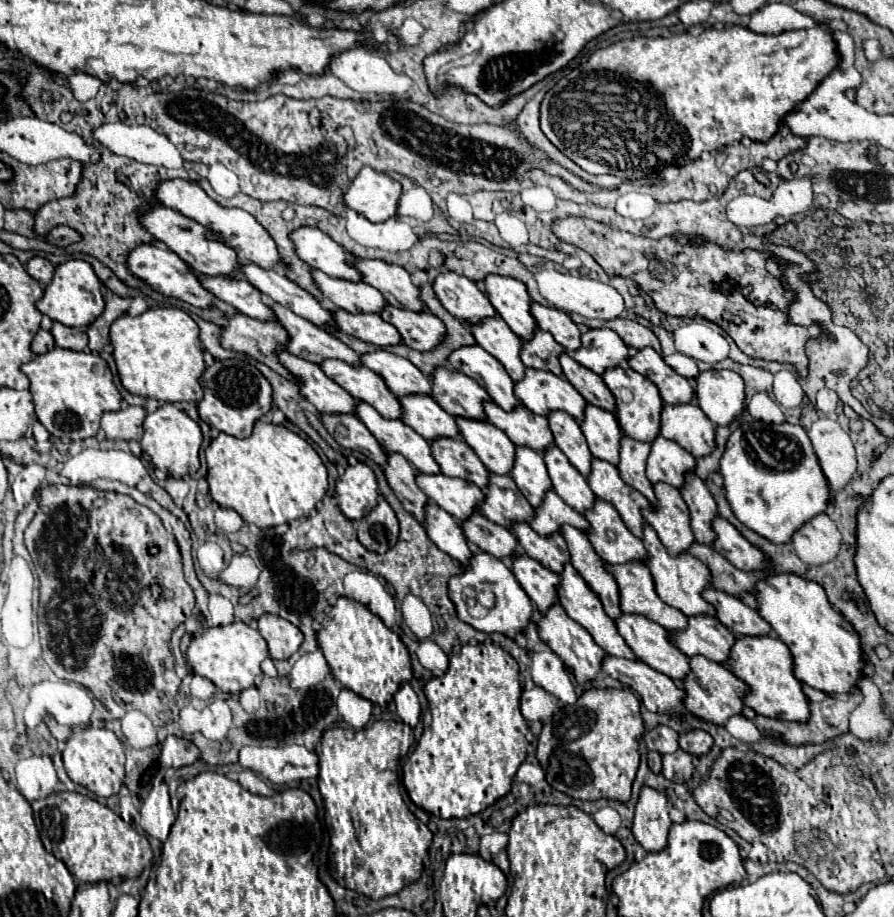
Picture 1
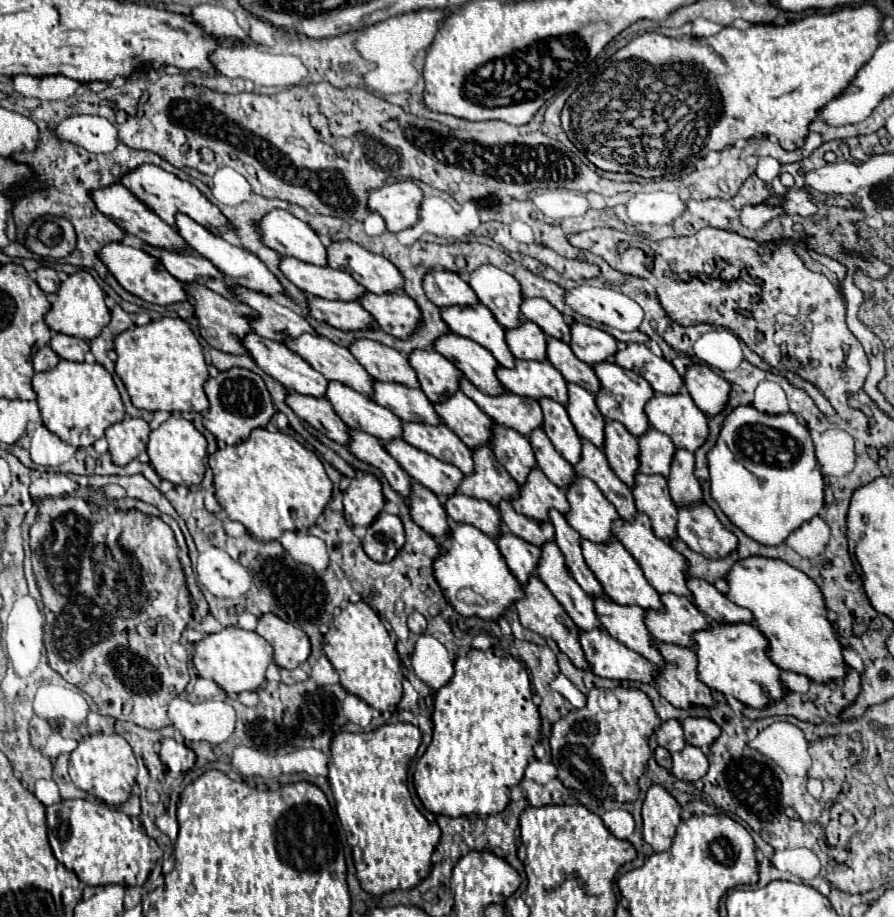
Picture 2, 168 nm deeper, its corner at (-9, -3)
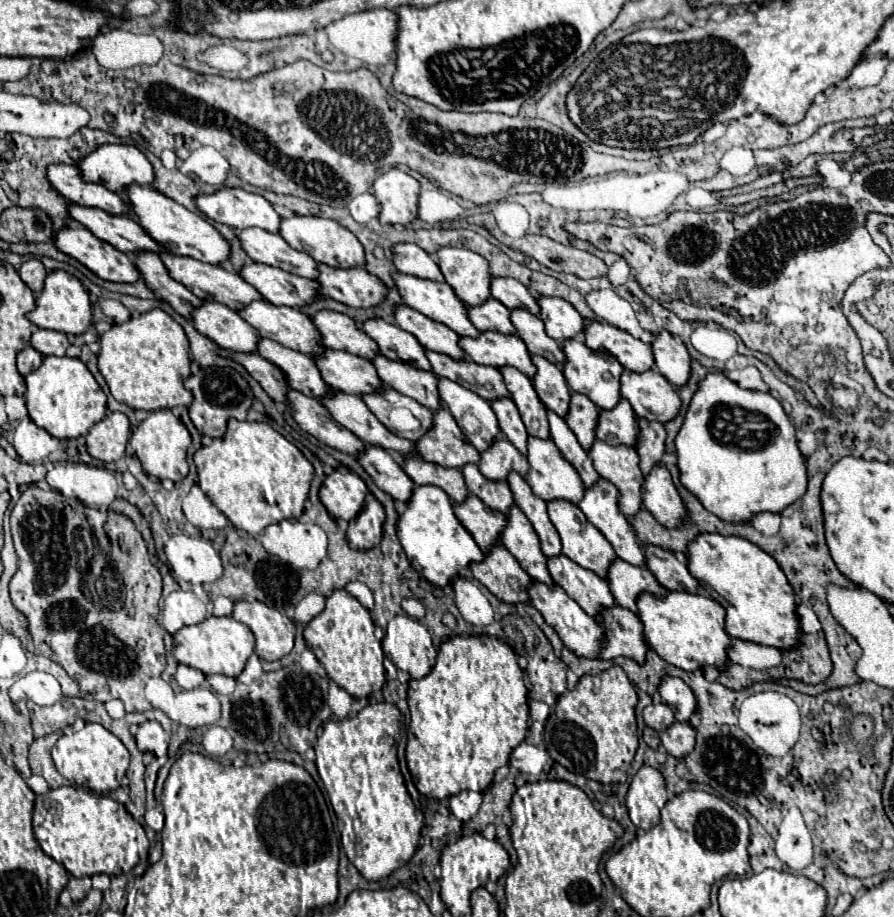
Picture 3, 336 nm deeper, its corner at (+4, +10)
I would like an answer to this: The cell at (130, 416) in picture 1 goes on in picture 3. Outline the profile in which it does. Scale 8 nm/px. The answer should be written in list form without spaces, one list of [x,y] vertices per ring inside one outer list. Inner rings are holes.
[[[108,413],[86,435],[86,449],[94,459],[104,463],[116,463],[124,457],[124,449],[130,435],[130,423],[124,413]]]

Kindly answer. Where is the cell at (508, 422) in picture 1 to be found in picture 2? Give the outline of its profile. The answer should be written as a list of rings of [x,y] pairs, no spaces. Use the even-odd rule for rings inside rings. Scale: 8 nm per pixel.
[[[469,380],[461,382],[461,392],[469,396],[497,424],[513,428],[523,436],[531,436],[535,428],[543,426],[543,412],[539,402],[529,402],[529,398],[517,398],[517,394],[509,392],[501,396],[489,396],[477,390]]]

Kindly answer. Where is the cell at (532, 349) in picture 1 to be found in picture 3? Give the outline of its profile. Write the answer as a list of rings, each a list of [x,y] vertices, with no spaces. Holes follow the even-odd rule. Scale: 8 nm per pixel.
[[[486,299],[482,305],[466,307],[466,315],[478,331],[500,331],[500,333],[514,333],[512,323],[508,321],[510,309],[506,309],[496,299]]]

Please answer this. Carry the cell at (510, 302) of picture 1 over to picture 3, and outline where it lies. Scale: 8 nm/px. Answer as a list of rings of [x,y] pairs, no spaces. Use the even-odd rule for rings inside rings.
[[[442,247],[436,251],[436,261],[444,281],[466,305],[480,305],[490,297],[488,281],[492,275],[484,257],[468,249]]]

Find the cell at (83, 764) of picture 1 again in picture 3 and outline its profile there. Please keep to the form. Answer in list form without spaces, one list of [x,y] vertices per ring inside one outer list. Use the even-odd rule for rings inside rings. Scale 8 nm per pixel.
[[[86,723],[80,731],[66,731],[52,747],[52,759],[56,769],[76,785],[92,789],[96,793],[108,793],[120,787],[120,781],[128,769],[130,753],[122,741],[98,723]]]

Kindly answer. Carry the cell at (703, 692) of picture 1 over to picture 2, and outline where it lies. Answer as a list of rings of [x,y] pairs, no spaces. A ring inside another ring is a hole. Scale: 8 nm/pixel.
[[[657,642],[657,648],[661,650],[661,654],[665,654],[665,670],[659,670],[659,678],[655,678],[655,688],[659,690],[659,694],[663,698],[667,698],[673,706],[689,710],[691,706],[705,706],[705,708],[715,708],[717,698],[713,694],[713,688],[709,688],[697,672],[697,652],[693,652],[691,648],[685,646],[677,646],[677,644],[663,644]]]

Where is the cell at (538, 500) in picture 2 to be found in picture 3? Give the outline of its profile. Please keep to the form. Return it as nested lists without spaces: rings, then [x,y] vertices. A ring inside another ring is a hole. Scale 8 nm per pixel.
[[[496,437],[494,443],[480,453],[478,469],[484,477],[498,481],[508,475],[508,469],[516,469],[520,475],[528,473],[528,461],[508,439]]]

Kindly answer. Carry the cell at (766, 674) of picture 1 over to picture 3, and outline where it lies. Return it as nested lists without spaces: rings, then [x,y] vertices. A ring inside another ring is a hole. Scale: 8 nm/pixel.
[[[668,591],[668,595],[660,599],[652,593],[640,593],[636,599],[636,607],[638,607],[636,615],[644,625],[644,639],[648,647],[654,649],[666,663],[672,663],[686,671],[698,671],[706,665],[718,669],[720,665],[724,665],[724,661],[728,661],[726,649],[730,645],[730,637],[728,633],[724,633],[724,609],[712,597],[704,597],[700,593],[688,593],[688,591]]]

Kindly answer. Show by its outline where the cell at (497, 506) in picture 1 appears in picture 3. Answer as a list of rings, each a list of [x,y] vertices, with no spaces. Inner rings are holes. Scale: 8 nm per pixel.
[[[442,405],[432,415],[432,427],[418,441],[414,441],[418,455],[424,457],[424,461],[436,461],[436,465],[454,469],[460,469],[466,463],[476,463],[480,453],[458,429],[448,409]]]

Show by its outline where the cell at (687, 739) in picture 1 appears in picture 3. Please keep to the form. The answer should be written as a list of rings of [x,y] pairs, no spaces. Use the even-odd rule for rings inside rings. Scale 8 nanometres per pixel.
[[[662,677],[660,681],[660,687],[658,687],[658,693],[662,697],[662,703],[666,703],[678,721],[688,721],[690,715],[696,711],[698,703],[696,703],[696,697],[692,693],[692,689],[678,677]]]

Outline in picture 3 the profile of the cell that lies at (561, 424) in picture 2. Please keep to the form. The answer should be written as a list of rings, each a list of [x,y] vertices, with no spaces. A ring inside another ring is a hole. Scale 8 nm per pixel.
[[[500,367],[504,385],[510,393],[510,399],[516,403],[522,423],[526,425],[528,435],[548,439],[548,421],[544,421],[544,403],[536,397],[532,381],[512,367]]]

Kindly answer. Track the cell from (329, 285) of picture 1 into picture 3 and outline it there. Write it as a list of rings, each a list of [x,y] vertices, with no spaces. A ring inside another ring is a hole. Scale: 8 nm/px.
[[[246,227],[236,235],[252,261],[276,265],[278,269],[298,277],[316,277],[316,261],[312,261],[306,253],[292,249],[280,235],[268,233],[260,227]]]

